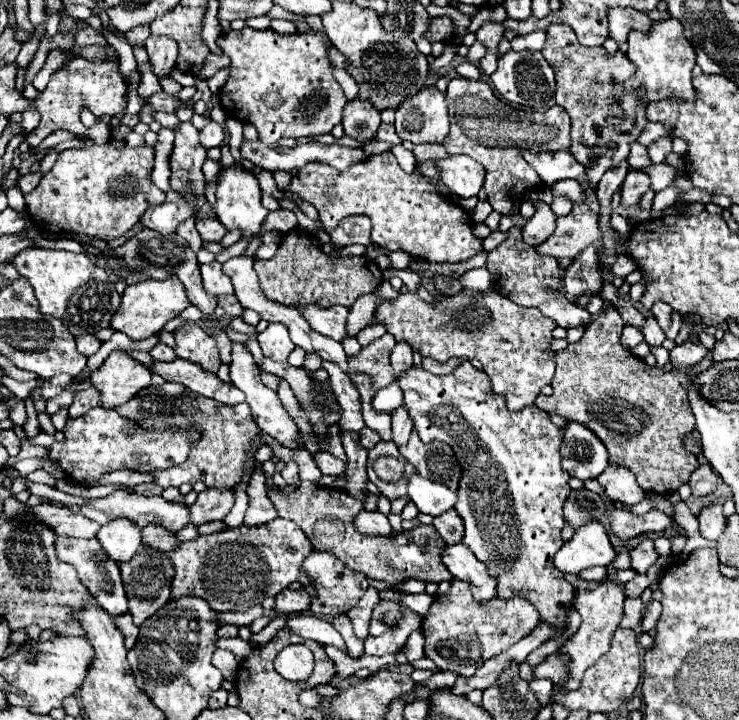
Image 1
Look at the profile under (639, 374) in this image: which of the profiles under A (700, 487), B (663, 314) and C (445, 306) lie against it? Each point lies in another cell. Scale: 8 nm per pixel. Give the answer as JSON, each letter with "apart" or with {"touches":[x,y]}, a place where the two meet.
{"A":{"touches":[691,473]},"B":"apart","C":{"touches":[555,368]}}

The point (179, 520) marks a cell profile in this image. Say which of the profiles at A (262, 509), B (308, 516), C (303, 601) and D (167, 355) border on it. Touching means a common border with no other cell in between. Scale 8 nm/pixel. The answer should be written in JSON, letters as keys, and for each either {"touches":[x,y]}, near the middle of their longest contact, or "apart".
{"A":"apart","B":"apart","C":"apart","D":"apart"}

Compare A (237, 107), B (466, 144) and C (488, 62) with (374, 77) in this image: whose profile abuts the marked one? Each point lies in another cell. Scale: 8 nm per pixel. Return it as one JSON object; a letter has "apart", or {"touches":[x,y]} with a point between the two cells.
{"A":{"touches":[327,37]},"B":"apart","C":"apart"}

